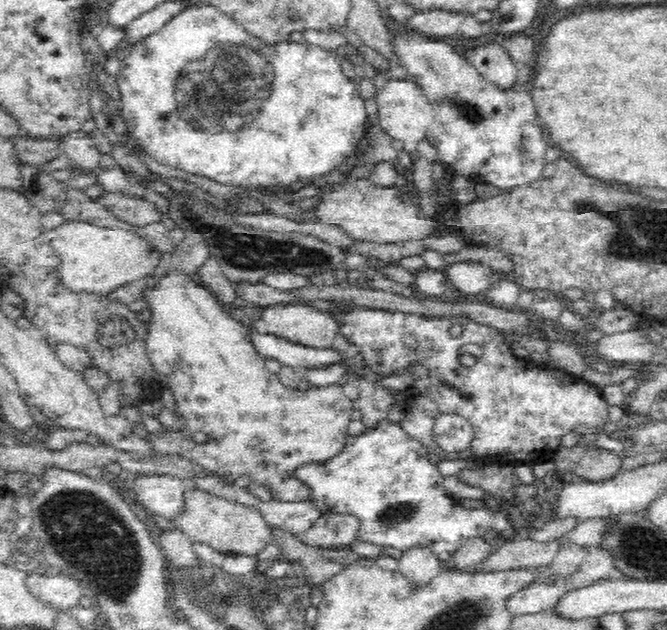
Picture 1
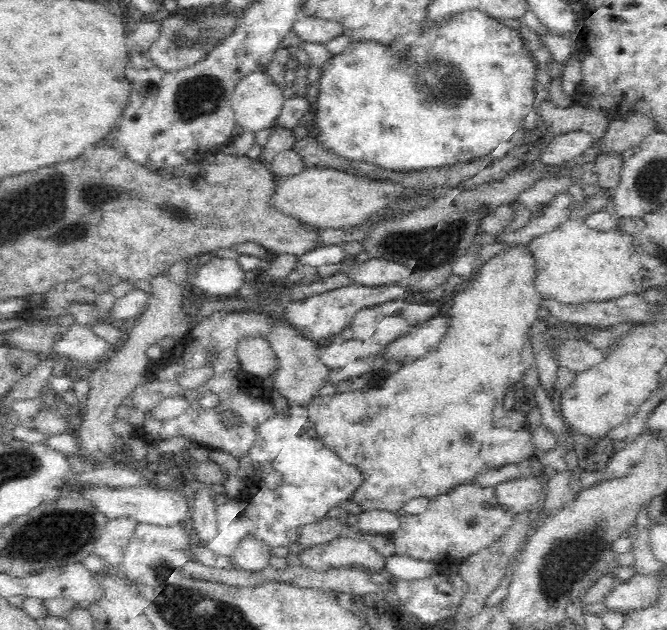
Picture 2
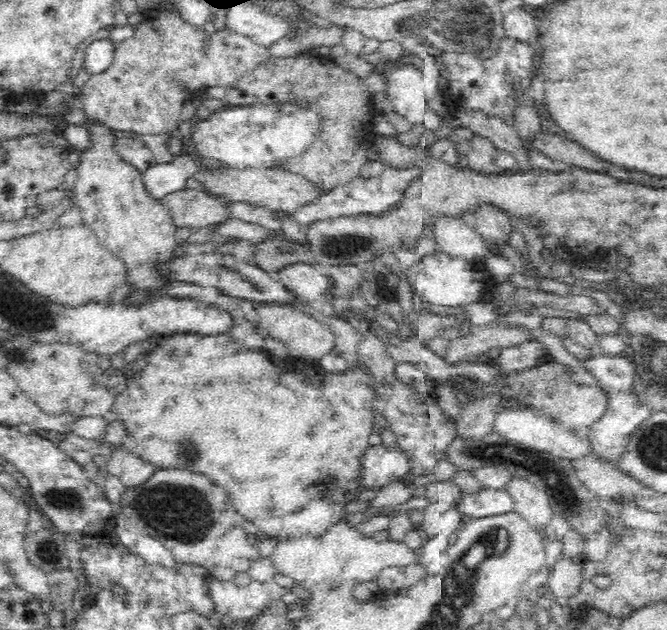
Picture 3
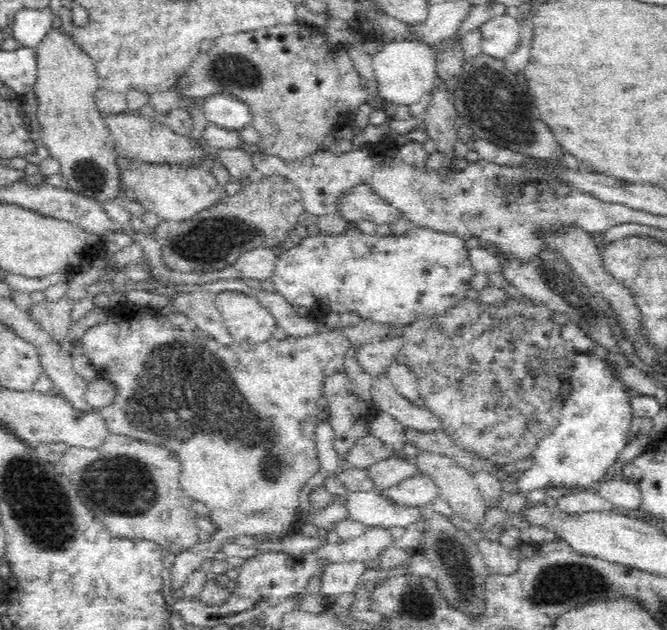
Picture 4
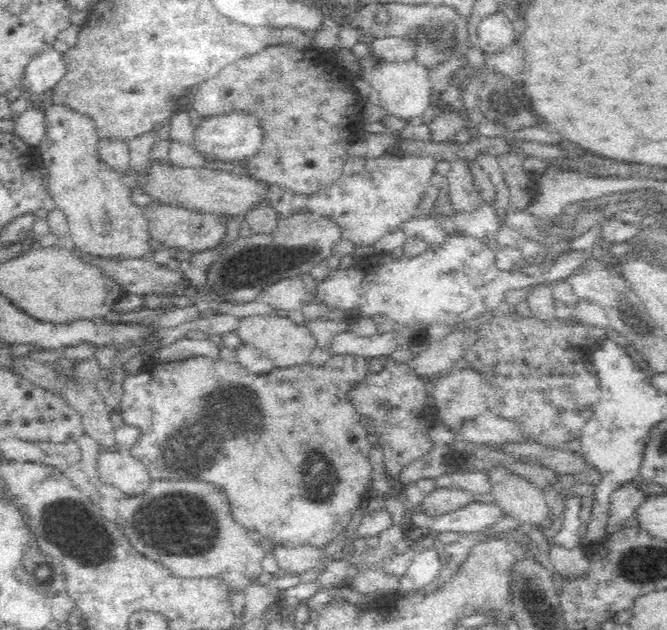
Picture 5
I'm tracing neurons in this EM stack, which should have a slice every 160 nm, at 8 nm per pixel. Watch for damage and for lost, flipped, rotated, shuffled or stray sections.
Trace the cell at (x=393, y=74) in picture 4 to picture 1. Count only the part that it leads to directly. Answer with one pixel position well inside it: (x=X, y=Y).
(x=405, y=114)

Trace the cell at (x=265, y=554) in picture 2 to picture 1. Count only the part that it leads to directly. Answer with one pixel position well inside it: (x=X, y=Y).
(x=420, y=563)

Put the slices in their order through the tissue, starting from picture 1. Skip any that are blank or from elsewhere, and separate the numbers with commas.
1, 2, 3, 5, 4

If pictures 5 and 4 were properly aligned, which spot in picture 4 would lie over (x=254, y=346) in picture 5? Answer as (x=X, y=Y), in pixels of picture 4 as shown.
(x=223, y=320)

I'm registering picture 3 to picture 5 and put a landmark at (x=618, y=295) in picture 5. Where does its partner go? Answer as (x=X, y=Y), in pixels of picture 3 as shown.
(x=631, y=297)

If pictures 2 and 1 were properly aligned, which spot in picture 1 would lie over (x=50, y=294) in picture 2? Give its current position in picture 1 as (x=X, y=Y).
(x=631, y=300)

